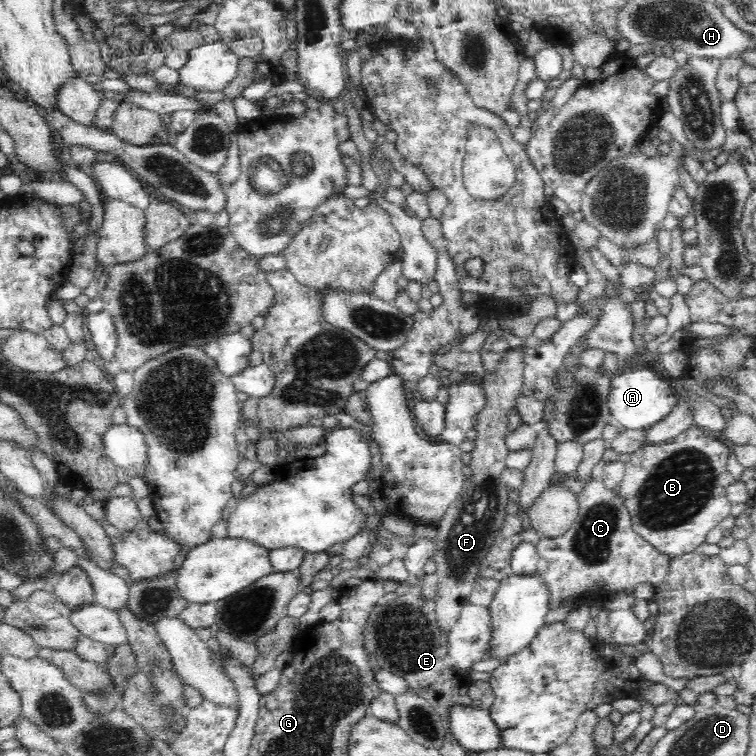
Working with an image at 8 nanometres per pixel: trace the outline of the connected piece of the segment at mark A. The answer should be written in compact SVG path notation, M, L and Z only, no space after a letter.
M641 363L628 366L617 374L611 382L609 409L615 424L622 424L626 430L648 430L678 404L679 396L671 379L659 377L656 372L644 367Z

